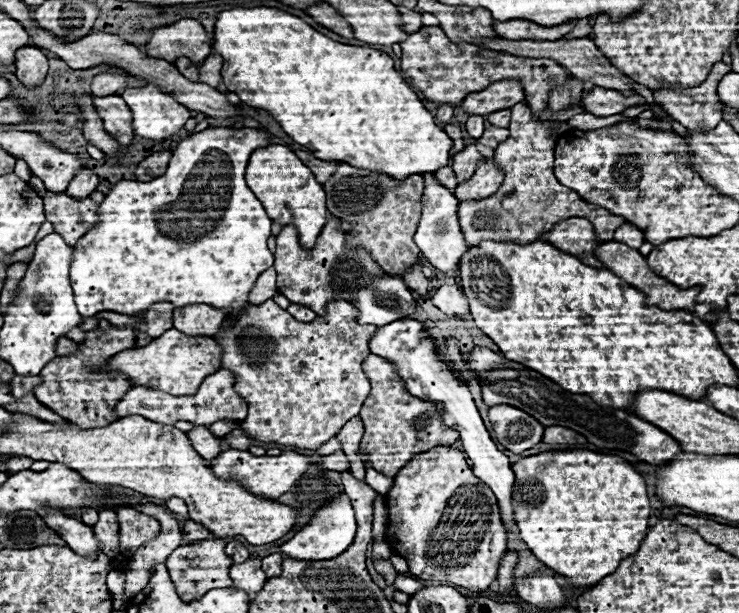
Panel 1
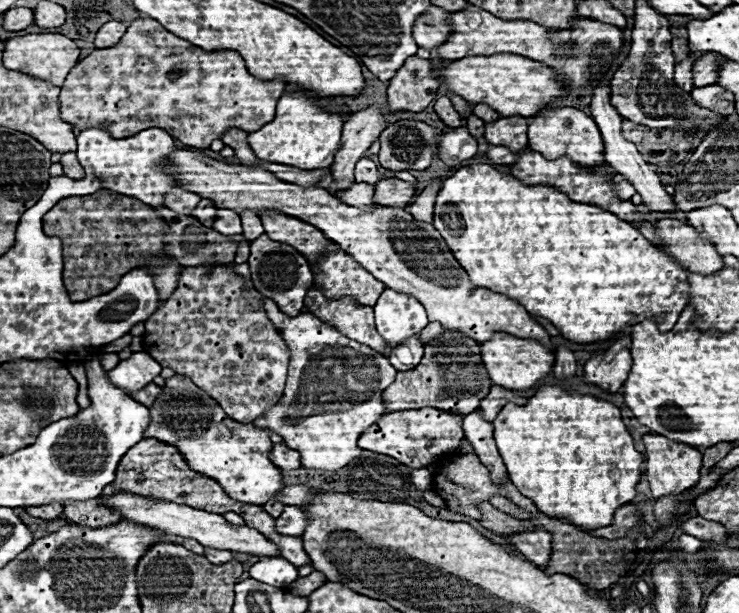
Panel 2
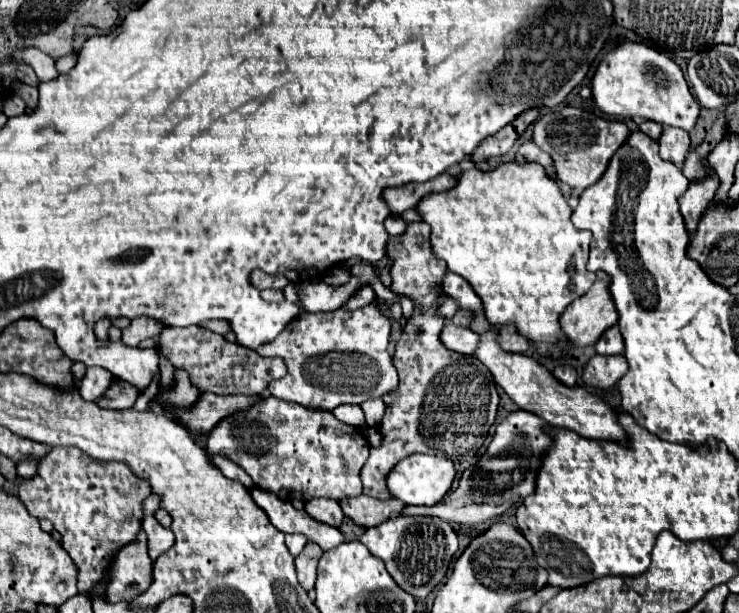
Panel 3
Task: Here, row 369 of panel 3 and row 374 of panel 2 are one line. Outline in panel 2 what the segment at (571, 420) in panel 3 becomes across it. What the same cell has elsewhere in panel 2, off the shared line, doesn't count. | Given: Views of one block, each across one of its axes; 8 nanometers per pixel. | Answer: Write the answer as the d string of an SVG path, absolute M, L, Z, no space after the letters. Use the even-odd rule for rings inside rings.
M498 332L488 342L480 344L480 356L492 384L514 388L514 390L526 390L530 386L536 386L538 380L544 378L554 364L554 352L552 350L548 352L548 348L538 344L536 340L516 338L516 336L498 334Z

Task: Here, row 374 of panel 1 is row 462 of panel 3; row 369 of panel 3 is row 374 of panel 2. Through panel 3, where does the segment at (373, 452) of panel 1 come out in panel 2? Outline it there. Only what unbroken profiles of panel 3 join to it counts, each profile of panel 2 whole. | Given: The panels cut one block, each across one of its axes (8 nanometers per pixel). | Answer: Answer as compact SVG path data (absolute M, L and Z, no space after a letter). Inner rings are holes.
M422 362L414 370L398 372L396 380L390 384L390 388L384 390L384 404L388 410L418 410L418 408L442 408L454 414L464 416L466 412L472 412L478 408L480 400L490 390L490 378L486 376L484 366L476 364L464 364L464 366L422 366Z

